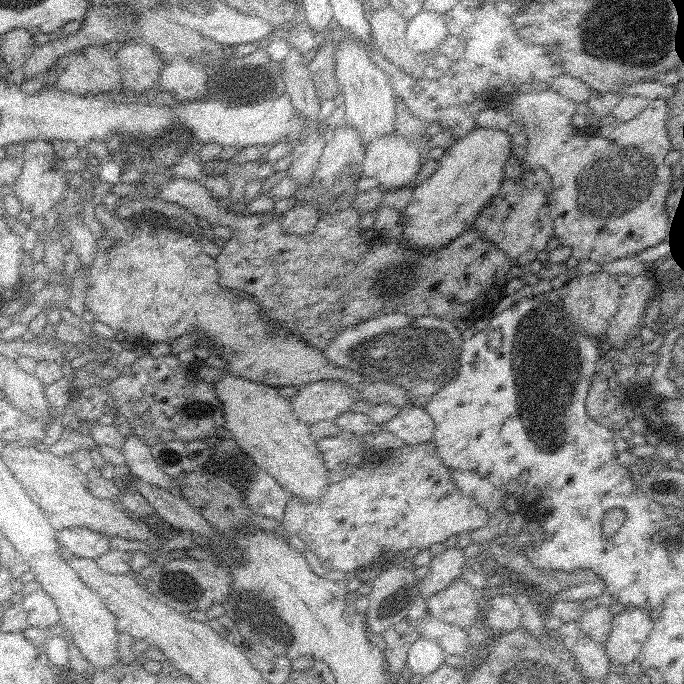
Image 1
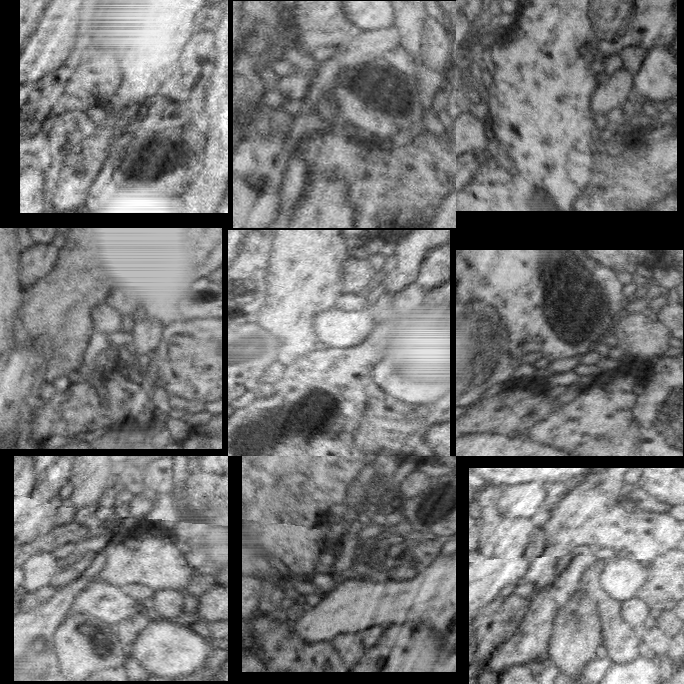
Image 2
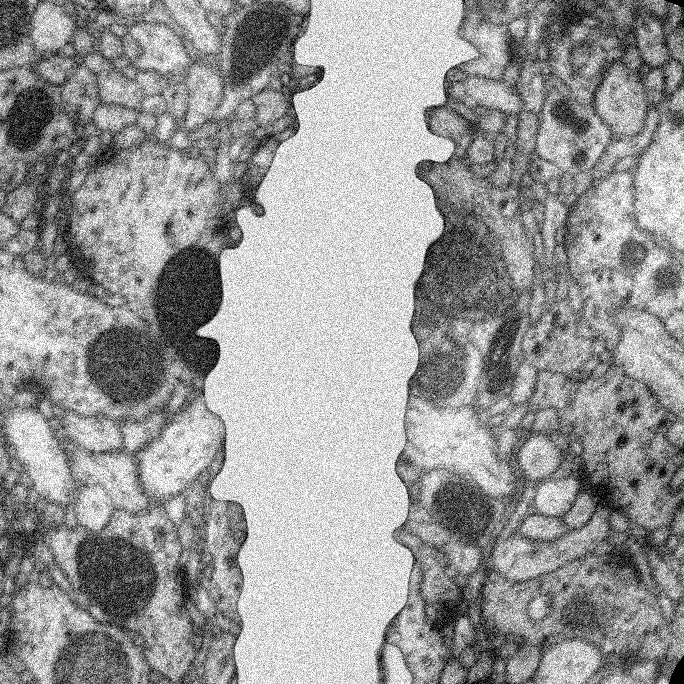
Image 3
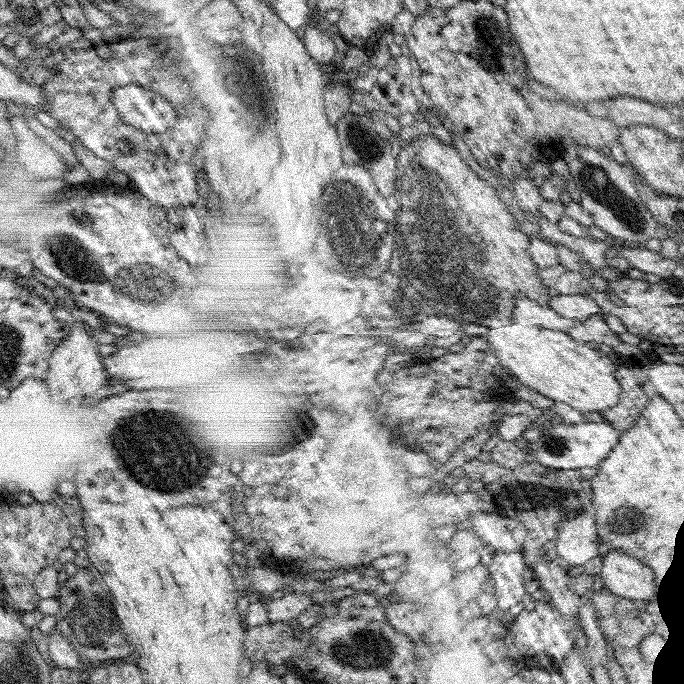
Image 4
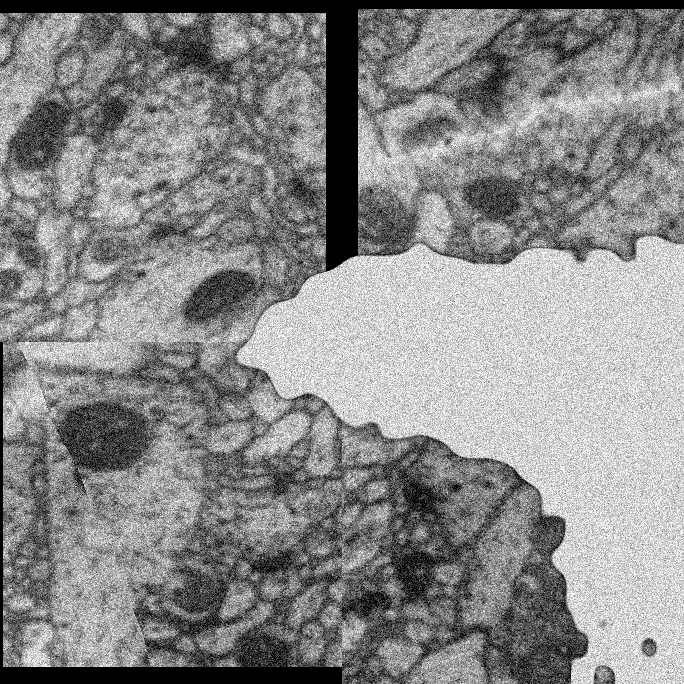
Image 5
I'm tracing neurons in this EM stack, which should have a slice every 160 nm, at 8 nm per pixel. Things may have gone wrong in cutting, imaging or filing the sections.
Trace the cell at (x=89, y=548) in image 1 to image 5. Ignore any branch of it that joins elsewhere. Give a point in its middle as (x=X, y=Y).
(x=397, y=654)

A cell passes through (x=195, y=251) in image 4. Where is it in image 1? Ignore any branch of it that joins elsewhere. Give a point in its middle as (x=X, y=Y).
(x=412, y=423)

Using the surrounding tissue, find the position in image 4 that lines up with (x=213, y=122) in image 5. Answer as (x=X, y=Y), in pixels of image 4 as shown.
(x=51, y=77)

